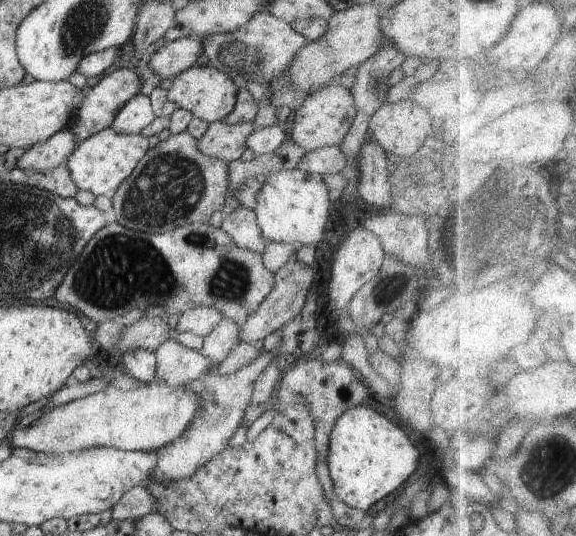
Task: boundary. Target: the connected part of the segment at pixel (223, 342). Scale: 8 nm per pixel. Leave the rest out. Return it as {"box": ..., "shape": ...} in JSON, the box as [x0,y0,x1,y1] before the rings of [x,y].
{"box":[199,316,239,365],"shape":[[[224,316],[214,331],[206,335],[204,346],[199,353],[218,365],[224,361],[232,349],[238,346],[238,335],[239,326],[232,319]]]}

